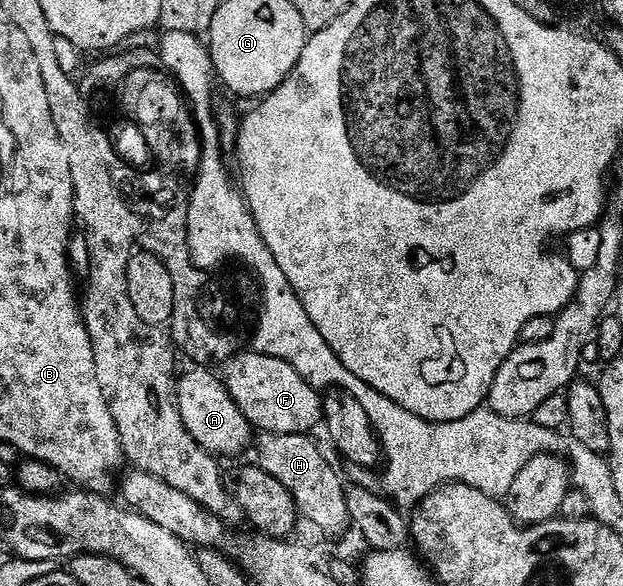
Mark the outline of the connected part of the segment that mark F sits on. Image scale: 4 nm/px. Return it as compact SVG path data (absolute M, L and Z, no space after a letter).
M255 350L241 351L226 365L222 379L228 386L228 393L238 402L242 414L261 433L305 434L315 433L324 418L324 402L321 393L286 362L258 354Z

